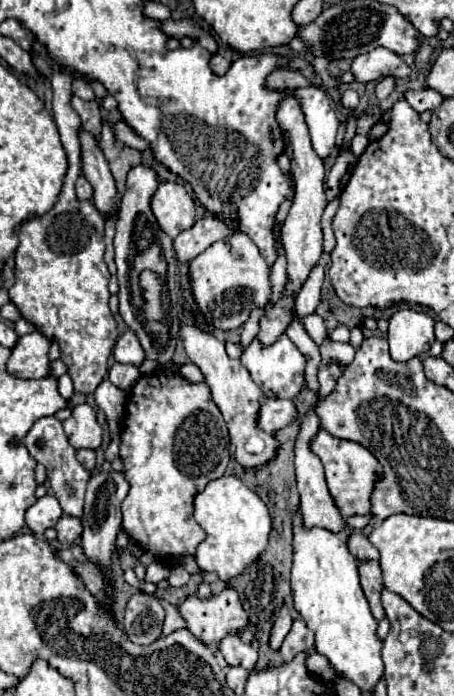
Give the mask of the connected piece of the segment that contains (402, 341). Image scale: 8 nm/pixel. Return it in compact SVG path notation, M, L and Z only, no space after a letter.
M401 308L389 320L387 340L391 346L391 358L397 362L423 356L435 342L435 320L425 312Z

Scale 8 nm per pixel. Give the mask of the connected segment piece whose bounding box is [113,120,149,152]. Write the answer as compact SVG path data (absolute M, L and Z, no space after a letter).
M119 120L115 126L115 134L117 134L117 138L121 138L121 142L125 142L127 146L133 146L133 148L137 148L139 152L143 152L143 150L147 150L149 148L149 142L145 142L125 120Z

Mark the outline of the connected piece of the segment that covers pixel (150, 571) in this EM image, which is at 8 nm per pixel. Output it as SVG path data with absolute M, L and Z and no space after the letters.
M153 562L149 568L147 568L147 574L145 574L145 580L147 582L153 582L153 584L157 584L157 582L161 582L161 580L165 580L165 578L169 578L169 566L165 566L163 562Z

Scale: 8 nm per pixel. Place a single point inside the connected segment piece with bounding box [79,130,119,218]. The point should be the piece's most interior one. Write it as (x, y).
(95, 169)

